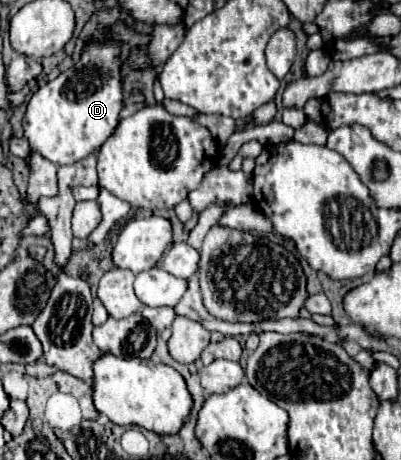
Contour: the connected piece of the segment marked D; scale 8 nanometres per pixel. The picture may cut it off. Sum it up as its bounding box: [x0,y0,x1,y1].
[24,28,124,166]

